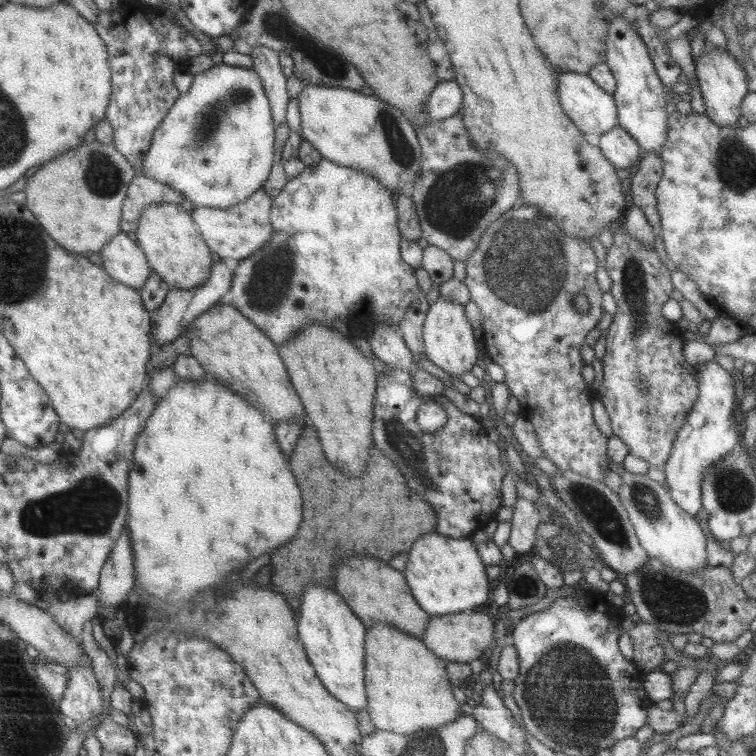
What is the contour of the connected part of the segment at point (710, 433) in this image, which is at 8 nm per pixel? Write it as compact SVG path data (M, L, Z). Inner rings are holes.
M711 360L696 365L694 376L697 380L698 397L673 439L673 447L665 461L663 472L669 485L670 498L684 512L695 517L702 507L700 482L705 467L739 447L739 430L733 417L733 408L736 407L737 401L730 374L715 360Z

